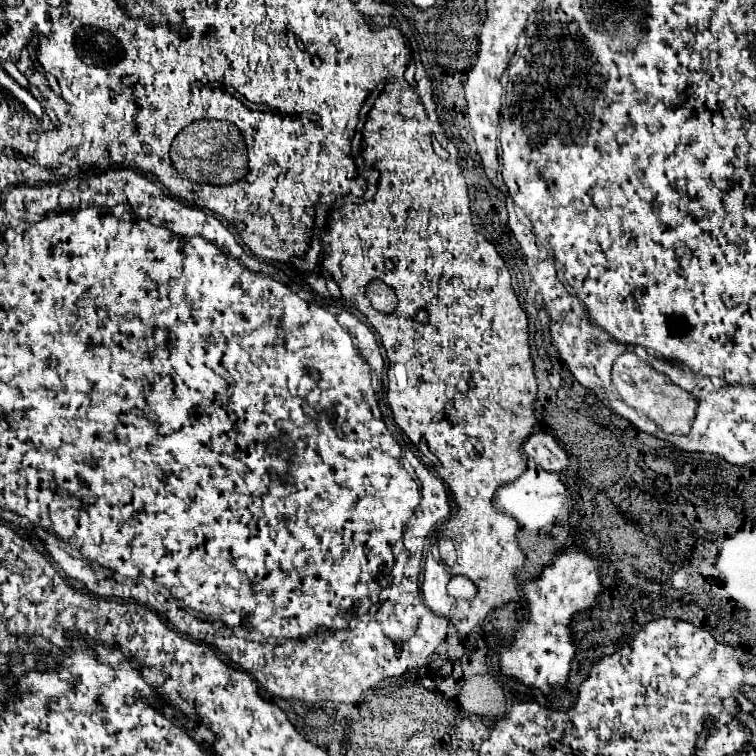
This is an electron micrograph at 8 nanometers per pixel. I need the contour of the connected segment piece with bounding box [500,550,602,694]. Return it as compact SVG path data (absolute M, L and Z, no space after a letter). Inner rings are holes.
M566 550L554 556L552 566L544 568L540 578L524 582L522 594L528 602L530 616L516 630L512 648L500 650L500 666L504 674L514 676L526 686L536 686L544 694L548 694L556 684L566 684L570 662L576 654L574 648L570 648L570 618L596 604L596 596L602 592L598 570L600 564L584 550Z

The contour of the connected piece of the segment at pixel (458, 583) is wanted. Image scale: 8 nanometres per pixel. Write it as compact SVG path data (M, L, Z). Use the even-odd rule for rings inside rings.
M454 576L448 586L446 586L448 594L452 598L458 598L458 600L472 600L472 596L476 596L476 584L468 584L468 578L466 576Z

